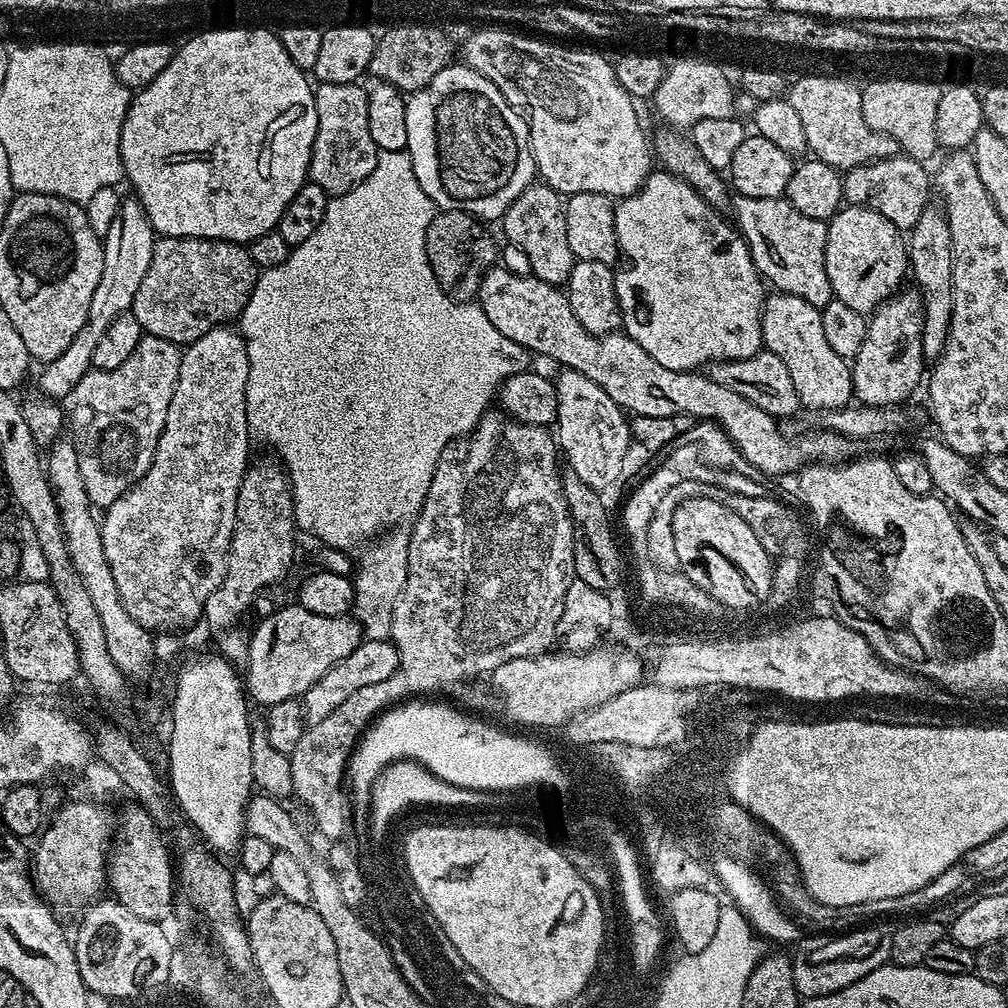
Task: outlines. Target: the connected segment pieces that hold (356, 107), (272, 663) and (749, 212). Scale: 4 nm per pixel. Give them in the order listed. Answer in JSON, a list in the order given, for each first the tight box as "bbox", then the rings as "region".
[{"bbox":[308,83,380,197],"region":[[[317,83],[316,109],[318,110],[318,130],[312,147],[312,157],[308,174],[311,183],[322,186],[329,197],[341,196],[366,178],[380,157],[374,138],[370,138],[370,102],[368,88],[363,83],[322,84]]]},{"bbox":[242,602,362,706],"region":[[[296,602],[291,604],[281,612],[270,613],[250,632],[248,662],[242,679],[247,695],[263,706],[303,697],[314,682],[362,643],[360,626],[351,615],[323,617],[301,608]]]},{"bbox":[730,195,834,310],"region":[[[737,195],[730,204],[731,211],[736,211],[735,227],[738,229],[752,255],[757,272],[775,291],[794,294],[798,298],[806,298],[814,307],[823,310],[834,299],[830,277],[826,275],[826,242],[828,241],[827,223],[818,218],[806,218],[800,214],[786,198],[750,198]]]}]

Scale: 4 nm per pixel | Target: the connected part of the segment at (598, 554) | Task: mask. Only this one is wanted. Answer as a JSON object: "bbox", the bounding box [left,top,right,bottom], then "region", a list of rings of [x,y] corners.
{"bbox":[561,468,624,593],"region":[[[569,468],[561,471],[563,494],[567,508],[570,510],[574,528],[574,570],[575,579],[586,582],[594,590],[611,593],[611,588],[620,584],[624,576],[624,560],[620,557],[620,550],[616,534],[612,526],[610,514],[602,500],[603,495],[588,486],[576,472]]]}

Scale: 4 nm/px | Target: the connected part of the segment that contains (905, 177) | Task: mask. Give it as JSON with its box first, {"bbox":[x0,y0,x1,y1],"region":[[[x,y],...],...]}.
{"bbox":[843,155,930,230],"region":[[[898,155],[888,156],[885,160],[875,160],[869,164],[863,164],[857,168],[852,168],[849,172],[843,173],[844,181],[844,200],[853,208],[869,208],[878,214],[882,214],[882,218],[886,218],[890,222],[894,222],[894,226],[901,230],[910,230],[918,222],[918,218],[922,218],[922,210],[929,207],[928,200],[928,184],[930,188],[930,172],[928,172],[921,161],[916,160],[913,156]]]}

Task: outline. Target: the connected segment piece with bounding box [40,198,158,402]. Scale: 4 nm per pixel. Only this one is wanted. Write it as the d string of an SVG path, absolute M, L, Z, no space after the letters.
M124 198L120 201L120 213L114 218L110 230L102 237L104 257L102 258L102 278L98 278L98 286L94 286L94 298L90 298L90 310L86 313L86 322L82 322L82 330L58 358L47 361L40 372L40 388L45 397L57 402L71 397L74 386L82 382L82 378L93 369L92 359L102 334L110 327L110 322L123 312L131 309L134 294L138 294L138 285L146 278L146 269L150 267L150 258L154 258L154 246L158 234L152 228L146 210L135 198Z

